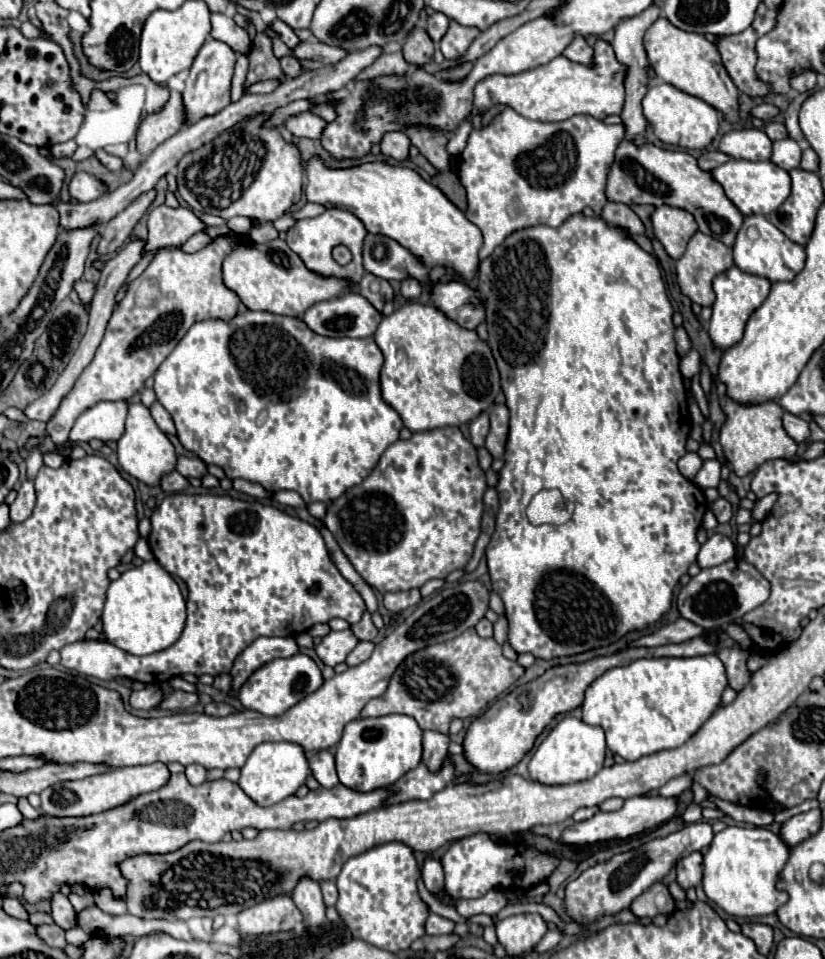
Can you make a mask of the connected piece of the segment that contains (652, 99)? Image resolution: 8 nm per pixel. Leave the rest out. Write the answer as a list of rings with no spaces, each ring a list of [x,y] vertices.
[[[655,82],[653,86],[649,86],[643,98],[643,114],[651,122],[651,128],[655,130],[655,136],[661,142],[681,148],[709,146],[717,136],[717,128],[719,128],[719,116],[711,104],[707,104],[697,96],[681,92],[667,82]]]

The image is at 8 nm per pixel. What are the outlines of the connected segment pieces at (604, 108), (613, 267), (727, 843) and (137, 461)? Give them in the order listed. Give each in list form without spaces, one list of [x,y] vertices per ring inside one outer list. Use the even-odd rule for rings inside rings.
[[[605,40],[595,42],[595,68],[587,68],[571,62],[565,56],[553,58],[549,64],[537,66],[521,74],[493,74],[477,82],[473,90],[473,110],[485,114],[495,104],[505,104],[519,112],[523,118],[537,122],[559,122],[577,114],[591,114],[597,120],[603,120],[609,114],[621,114],[625,90],[623,76],[625,66],[621,66],[613,54],[611,44]]]
[[[575,214],[559,228],[531,226],[511,234],[489,258],[485,258],[485,262],[479,264],[477,292],[487,310],[487,342],[493,350],[501,374],[501,388],[509,408],[509,436],[503,456],[505,466],[499,470],[497,482],[499,512],[495,532],[485,550],[493,590],[505,604],[505,614],[509,620],[509,644],[517,654],[531,652],[535,658],[573,656],[597,646],[613,644],[627,632],[641,630],[647,624],[657,622],[669,610],[673,588],[687,568],[697,560],[697,528],[701,526],[703,514],[707,512],[707,498],[703,496],[703,490],[691,480],[683,478],[677,468],[677,460],[687,454],[685,442],[691,434],[691,416],[687,410],[683,376],[679,372],[679,354],[675,350],[675,326],[671,320],[673,308],[667,300],[661,268],[657,260],[641,250],[625,230],[611,228],[601,218],[585,218],[583,214]],[[553,488],[561,490],[561,496],[567,502],[573,502],[575,510],[571,520],[561,526],[531,526],[525,516],[525,508],[539,490]]]
[[[727,826],[715,834],[703,852],[703,890],[709,900],[731,916],[767,916],[787,902],[787,894],[775,890],[779,872],[789,858],[789,848],[769,828]]]
[[[141,402],[137,404],[129,404],[129,412],[127,412],[127,422],[125,422],[125,434],[123,438],[117,442],[117,454],[119,454],[119,464],[121,468],[131,474],[133,478],[157,486],[159,478],[171,470],[175,470],[175,448],[169,442],[167,434],[163,434],[157,426],[157,422],[153,420],[151,412],[147,406],[143,406]]]

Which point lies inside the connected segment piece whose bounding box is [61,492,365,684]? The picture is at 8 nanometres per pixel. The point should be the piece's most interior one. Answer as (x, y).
(250, 569)

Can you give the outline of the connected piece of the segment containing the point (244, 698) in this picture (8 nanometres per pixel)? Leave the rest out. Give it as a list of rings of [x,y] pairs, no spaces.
[[[295,654],[293,658],[277,658],[261,668],[257,668],[249,680],[239,688],[239,702],[255,712],[261,712],[263,716],[281,716],[291,706],[301,702],[305,696],[315,692],[323,684],[319,666],[305,654]]]

